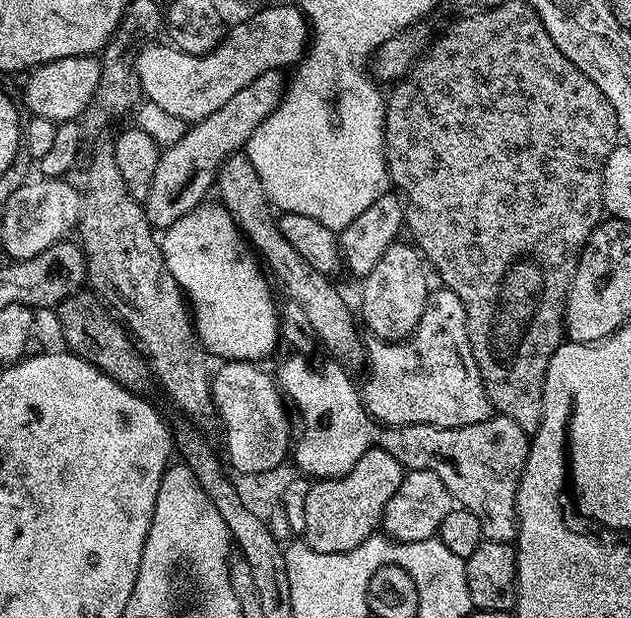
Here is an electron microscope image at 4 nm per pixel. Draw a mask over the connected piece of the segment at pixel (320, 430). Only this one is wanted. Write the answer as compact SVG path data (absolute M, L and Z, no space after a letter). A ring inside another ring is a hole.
M290 354L290 357L287 358L286 361L283 362L282 365L279 366L278 372L276 371L276 383L285 399L289 401L289 403L292 405L294 403L293 411L296 413L298 411L298 416L300 419L302 419L302 433L297 433L296 439L293 441L292 444L292 460L294 456L293 463L296 465L297 471L299 473L305 474L307 477L310 478L317 478L319 480L331 480L332 478L336 478L337 476L343 476L344 474L348 474L348 470L352 470L352 466L356 466L356 462L360 462L360 458L363 456L365 452L368 450L372 450L373 448L379 448L380 450L384 450L388 454L392 454L392 458L396 458L396 462L400 462L402 464L403 469L415 472L416 470L428 470L432 474L436 474L440 478L440 482L444 482L444 486L448 486L448 490L451 494L453 494L455 501L461 507L468 509L472 514L476 514L476 518L480 518L480 530L482 531L482 538L483 540L495 540L496 542L504 542L505 544L517 541L518 538L518 483L522 480L522 471L524 470L524 466L526 465L526 459L528 458L528 454L530 453L530 440L528 439L528 434L524 430L520 430L520 426L516 426L516 422L512 422L507 418L506 416L500 416L497 414L491 415L489 420L485 420L484 422L476 422L475 424L469 424L468 426L460 426L459 428L441 428L440 426L432 426L431 424L405 424L404 426L400 426L399 428L392 428L389 426L383 426L375 417L367 410L365 404L362 402L362 393L359 391L359 389L356 387L354 388L354 384L352 381L350 381L351 373L347 371L347 369L343 368L341 364L338 363L337 360L330 358L327 359L327 364L322 364L319 366L319 368L313 368L312 365L309 364L310 360L307 359L305 355L299 355L299 354Z

